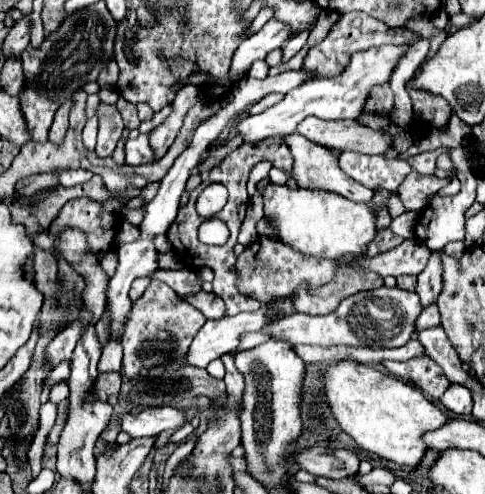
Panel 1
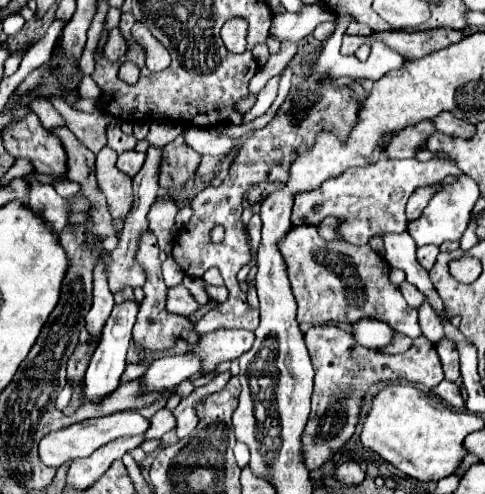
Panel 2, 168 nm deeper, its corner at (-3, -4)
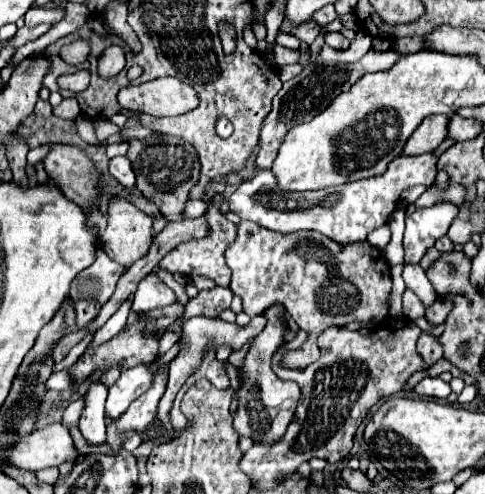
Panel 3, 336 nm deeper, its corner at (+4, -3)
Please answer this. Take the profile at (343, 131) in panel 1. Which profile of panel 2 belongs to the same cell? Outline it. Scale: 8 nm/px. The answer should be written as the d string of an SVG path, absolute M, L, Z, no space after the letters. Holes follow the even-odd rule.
M424 120L424 122L414 124L414 126L406 126L406 128L392 134L388 144L384 146L384 154L388 158L412 158L416 154L418 146L430 134L434 134L434 128L432 128L430 120Z

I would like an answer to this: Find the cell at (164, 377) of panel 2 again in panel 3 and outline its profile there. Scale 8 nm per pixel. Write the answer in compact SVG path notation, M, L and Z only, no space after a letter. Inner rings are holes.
M133 367L129 371L121 371L121 377L115 381L113 387L109 387L105 417L115 421L121 413L127 411L131 401L135 401L149 389L151 381L153 373L149 371L149 367Z

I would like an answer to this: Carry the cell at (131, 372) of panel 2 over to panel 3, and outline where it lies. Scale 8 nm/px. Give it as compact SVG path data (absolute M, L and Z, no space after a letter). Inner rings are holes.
M215 287L209 291L201 291L195 299L191 299L185 305L185 315L181 319L185 321L193 315L219 317L219 313L231 305L231 299L233 299L233 293L229 291L229 287Z

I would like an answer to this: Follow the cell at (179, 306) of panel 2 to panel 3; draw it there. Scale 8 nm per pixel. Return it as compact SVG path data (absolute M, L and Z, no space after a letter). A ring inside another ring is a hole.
M149 273L137 285L137 291L133 295L133 311L145 313L151 309L167 307L169 303L175 301L177 301L175 293L157 277L157 273Z

